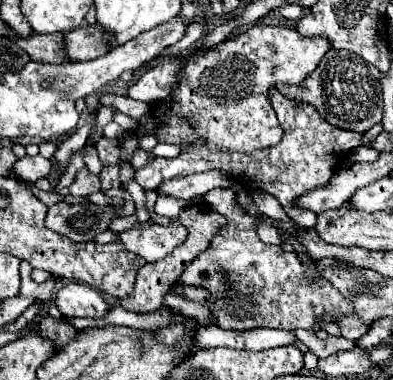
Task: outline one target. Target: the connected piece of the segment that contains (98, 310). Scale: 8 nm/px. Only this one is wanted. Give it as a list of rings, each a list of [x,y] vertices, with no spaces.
[[[65,282],[55,294],[55,304],[67,318],[103,318],[111,310],[103,294],[85,282]]]

